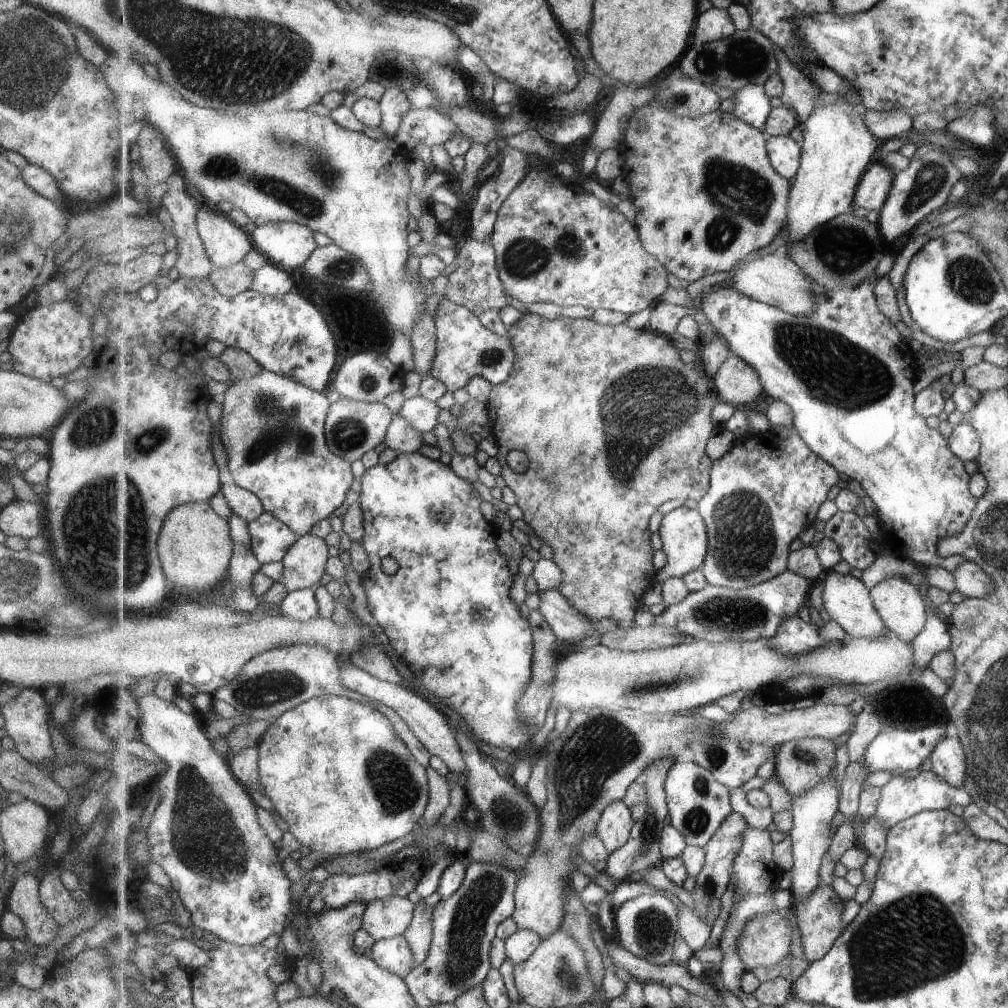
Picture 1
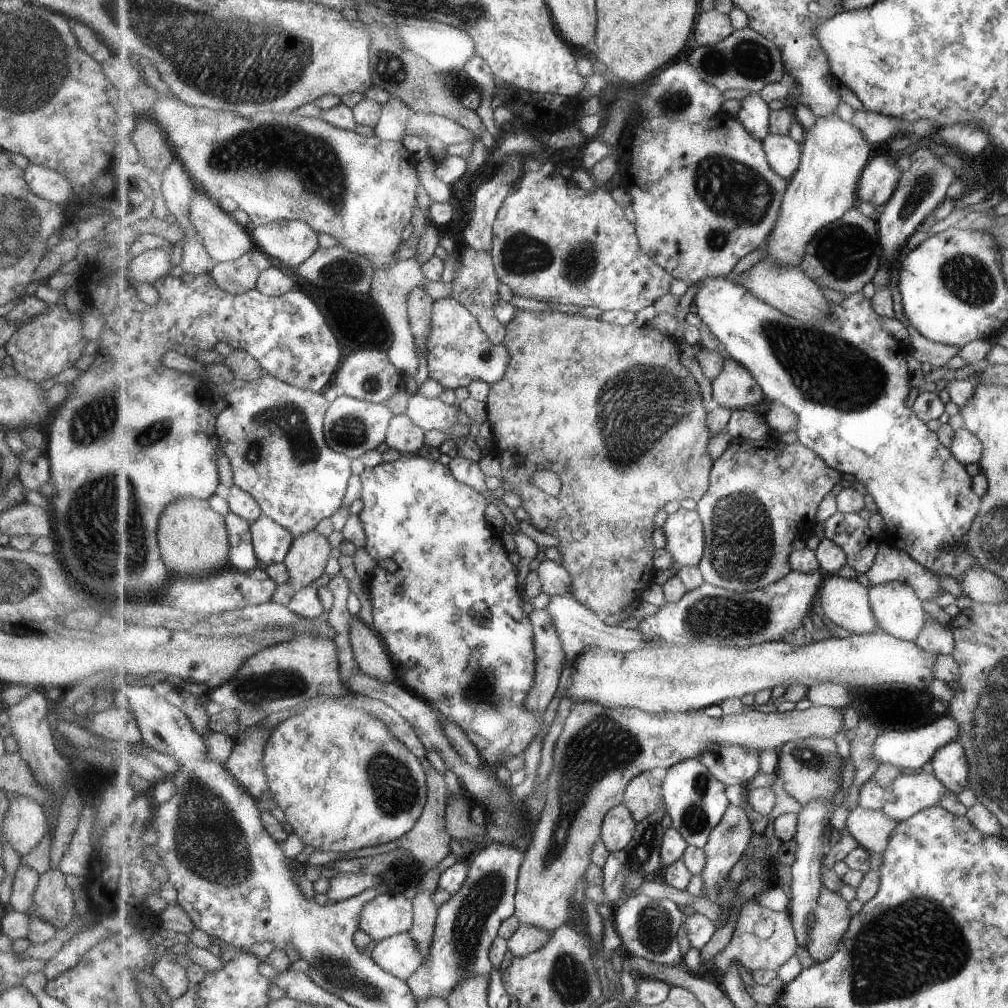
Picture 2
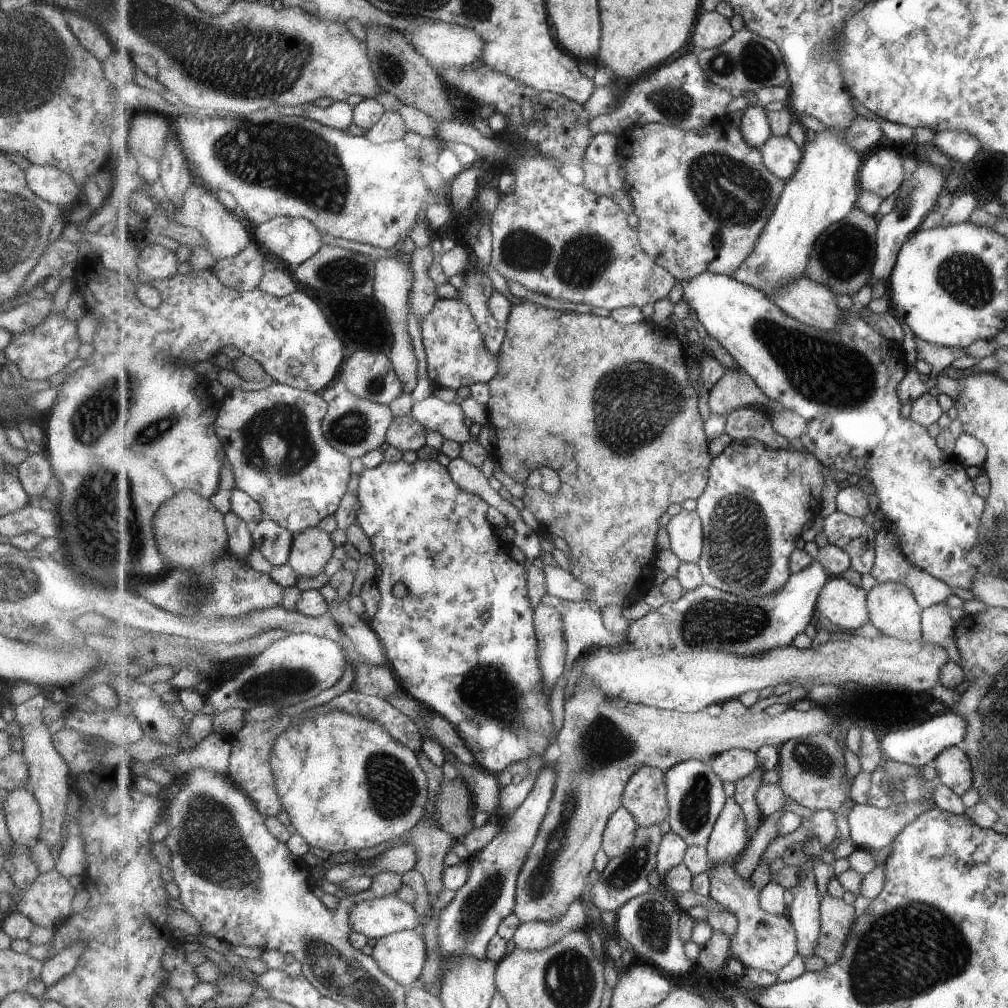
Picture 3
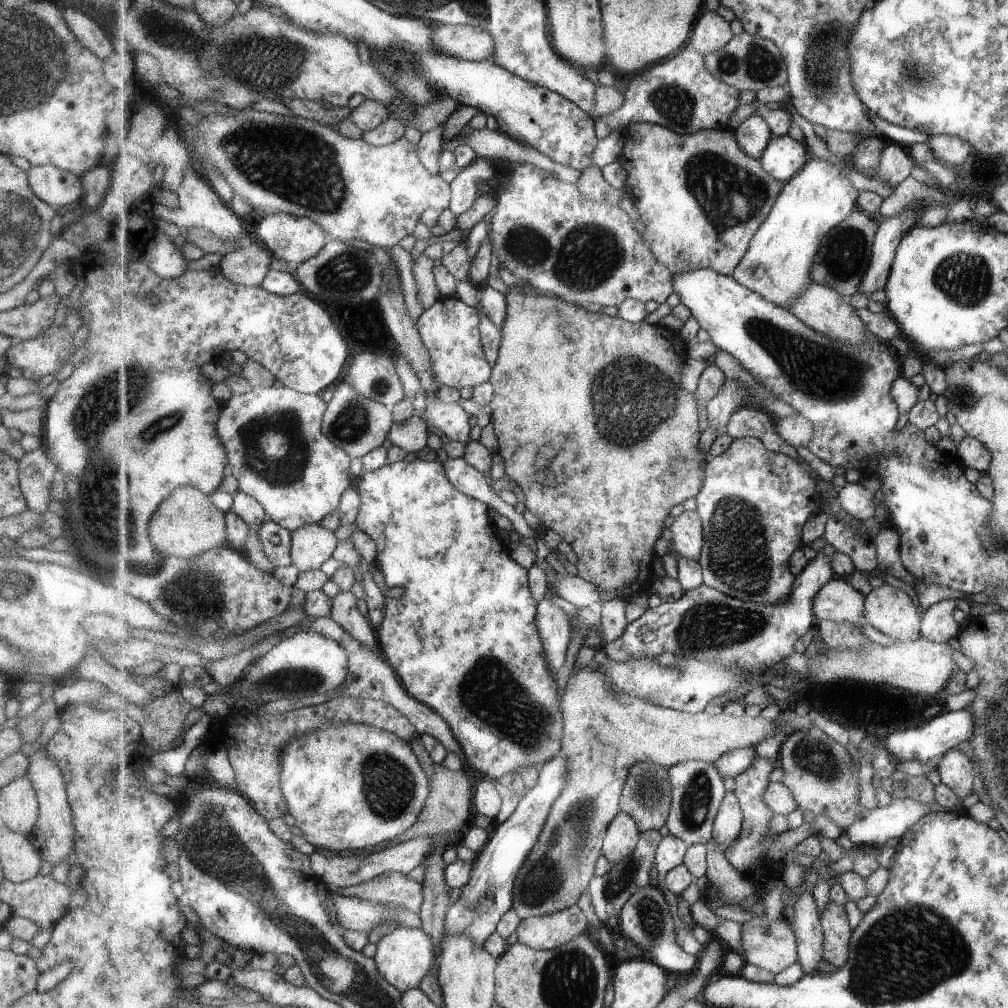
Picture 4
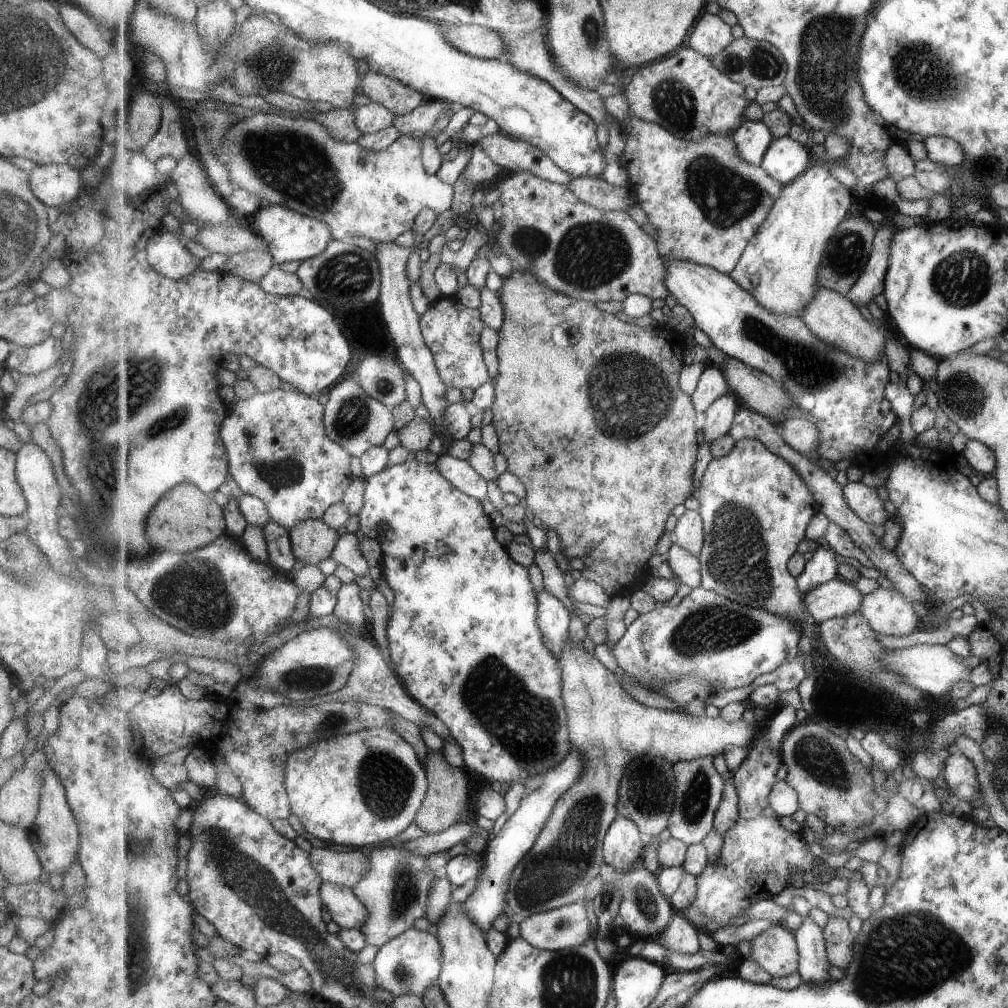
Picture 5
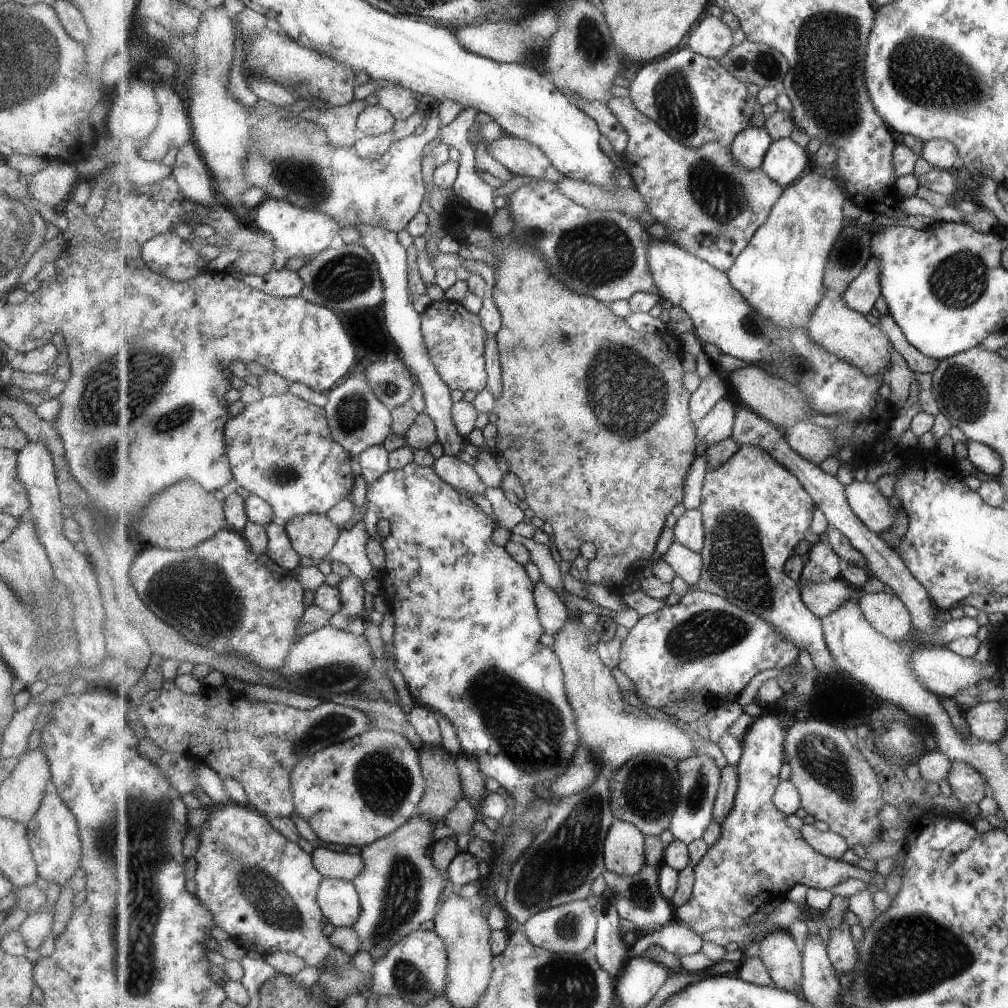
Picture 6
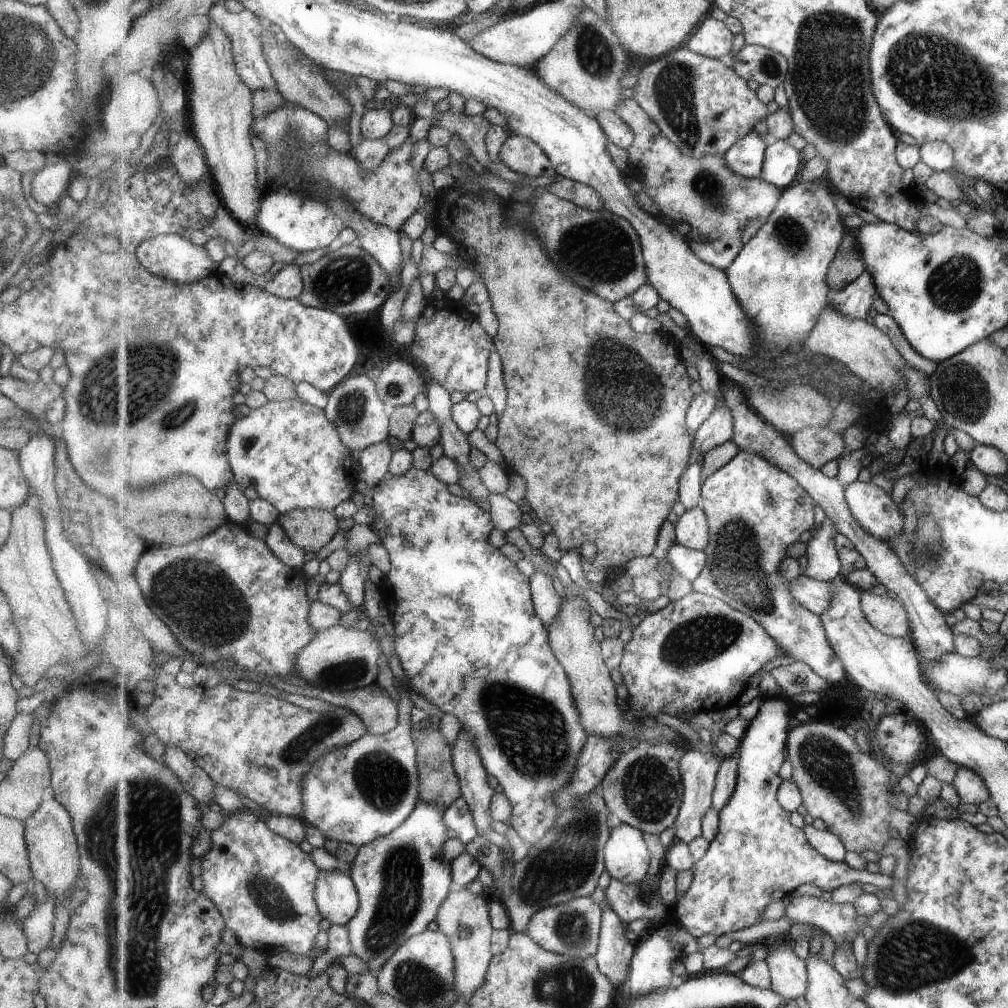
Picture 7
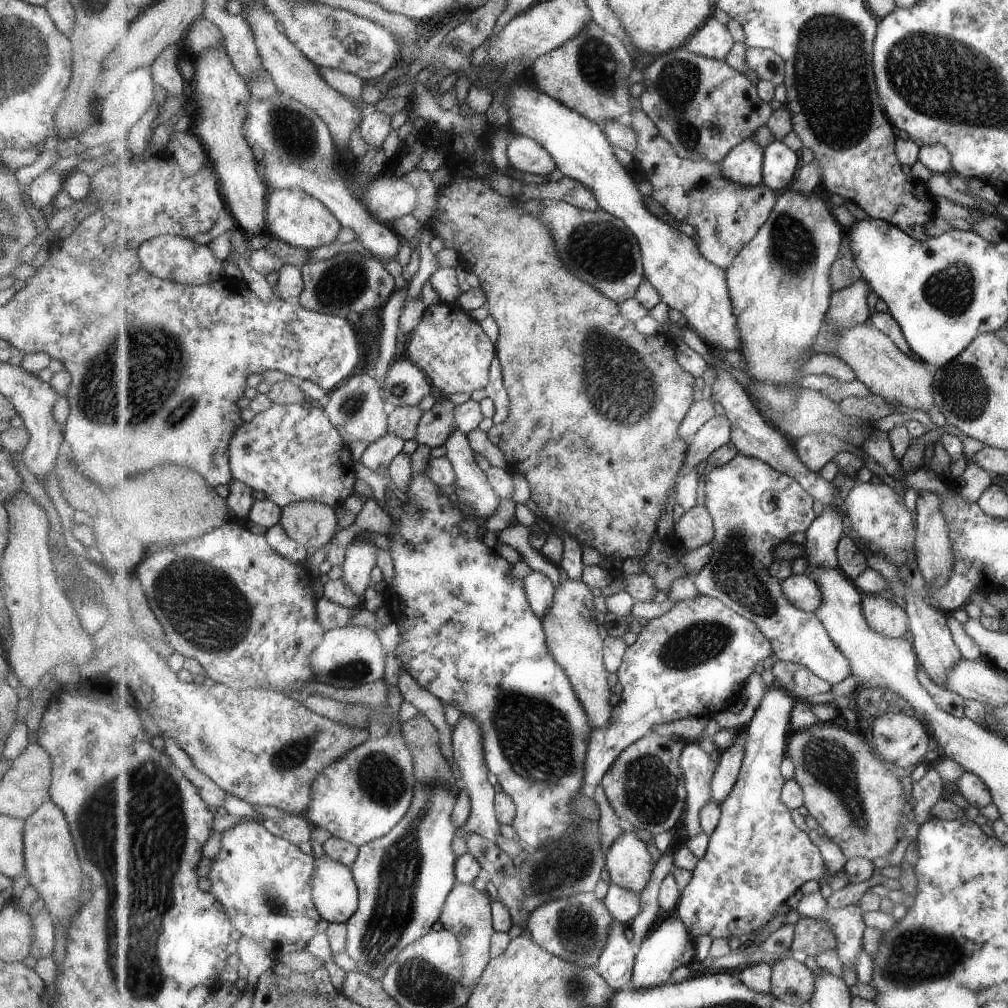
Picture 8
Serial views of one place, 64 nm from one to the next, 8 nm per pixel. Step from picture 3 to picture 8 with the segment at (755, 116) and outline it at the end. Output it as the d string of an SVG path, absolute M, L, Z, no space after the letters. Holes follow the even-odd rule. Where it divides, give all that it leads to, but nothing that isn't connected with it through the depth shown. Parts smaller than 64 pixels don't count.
M753 138L739 144L721 163L725 178L745 184L759 186L763 184L763 164L766 148L759 146Z

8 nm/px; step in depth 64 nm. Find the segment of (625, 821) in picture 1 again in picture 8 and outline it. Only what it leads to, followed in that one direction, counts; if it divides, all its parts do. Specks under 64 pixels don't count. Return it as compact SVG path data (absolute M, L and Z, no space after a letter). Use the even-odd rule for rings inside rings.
M626 830L607 852L606 868L611 883L641 894L653 876L655 862L646 842Z

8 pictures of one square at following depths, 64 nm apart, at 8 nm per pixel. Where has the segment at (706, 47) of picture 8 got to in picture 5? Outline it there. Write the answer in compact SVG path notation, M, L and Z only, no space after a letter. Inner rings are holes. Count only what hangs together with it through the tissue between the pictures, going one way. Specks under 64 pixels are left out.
M703 14L691 38L688 39L688 47L700 54L711 58L720 54L734 42L733 30L718 15Z

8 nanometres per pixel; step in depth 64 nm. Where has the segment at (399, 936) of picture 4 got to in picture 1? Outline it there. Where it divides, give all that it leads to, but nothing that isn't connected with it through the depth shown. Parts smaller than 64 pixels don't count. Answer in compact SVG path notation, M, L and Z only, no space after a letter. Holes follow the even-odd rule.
M403 935L393 939L382 939L372 947L370 958L383 969L389 970L403 978L411 973L414 955L410 943Z

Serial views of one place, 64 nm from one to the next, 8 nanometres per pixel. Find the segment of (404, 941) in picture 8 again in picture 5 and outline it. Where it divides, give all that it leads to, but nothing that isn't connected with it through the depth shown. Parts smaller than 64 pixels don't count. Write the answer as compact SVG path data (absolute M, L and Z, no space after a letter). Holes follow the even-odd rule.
M405 843L393 846L389 844L380 850L367 853L367 857L372 858L373 869L352 889L370 912L370 918L361 930L367 943L378 951L392 939L411 929L418 919L426 918L427 896L434 872L423 868L426 859L407 855L402 848Z

